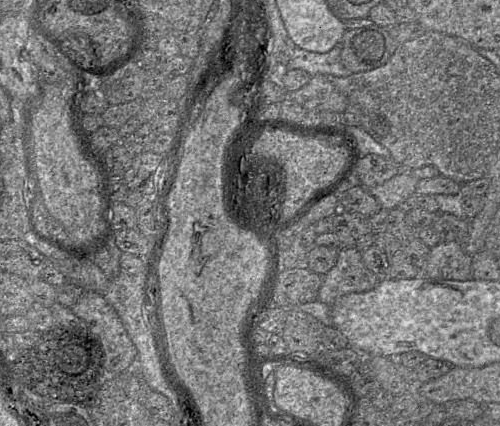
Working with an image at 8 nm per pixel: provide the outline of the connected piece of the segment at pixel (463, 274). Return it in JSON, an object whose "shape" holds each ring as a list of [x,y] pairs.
{"shape":[[[459,241],[444,242],[430,249],[420,275],[431,279],[465,281],[473,278],[472,256]]]}

